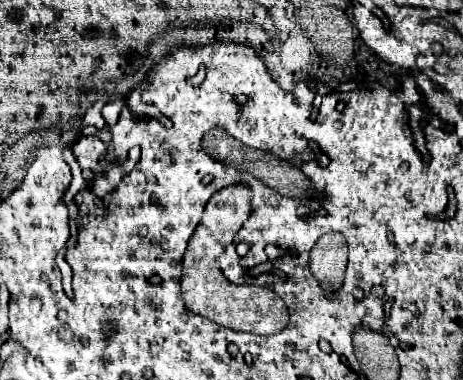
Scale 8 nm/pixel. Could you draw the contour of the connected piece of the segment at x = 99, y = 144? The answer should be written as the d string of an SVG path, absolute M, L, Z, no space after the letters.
M82 137L72 145L72 151L78 159L78 163L82 165L82 171L92 171L96 161L106 155L108 146L104 145L102 141L94 141L92 137Z

